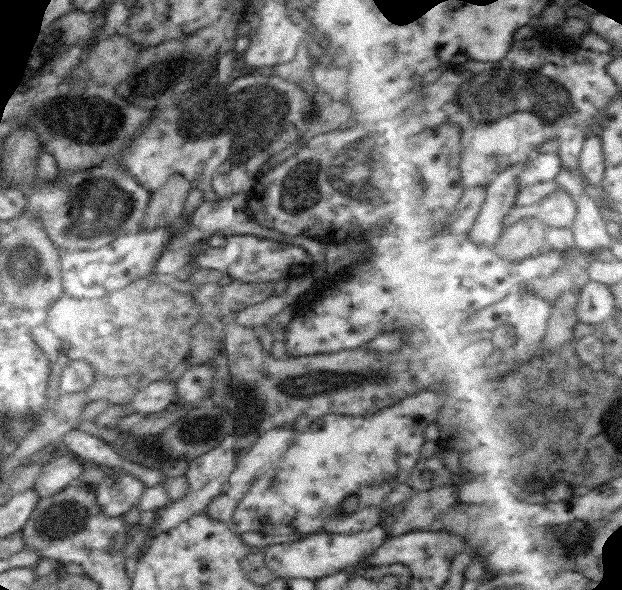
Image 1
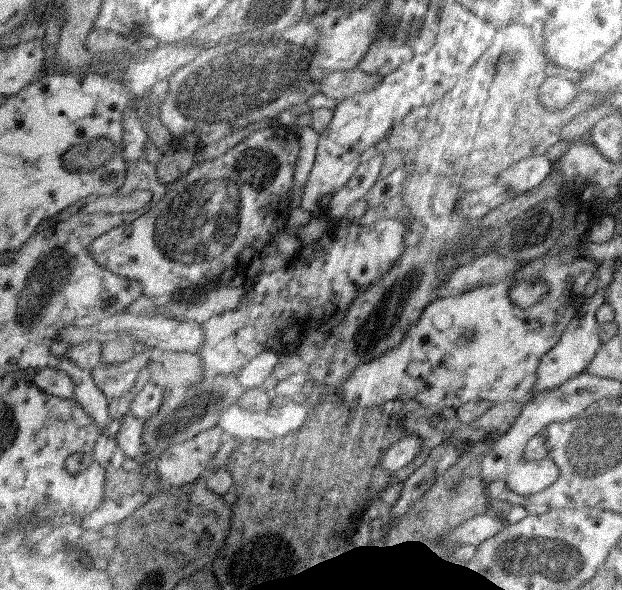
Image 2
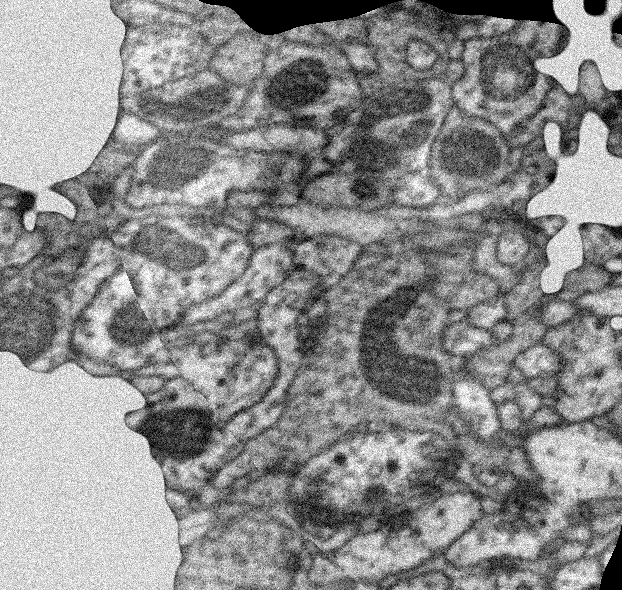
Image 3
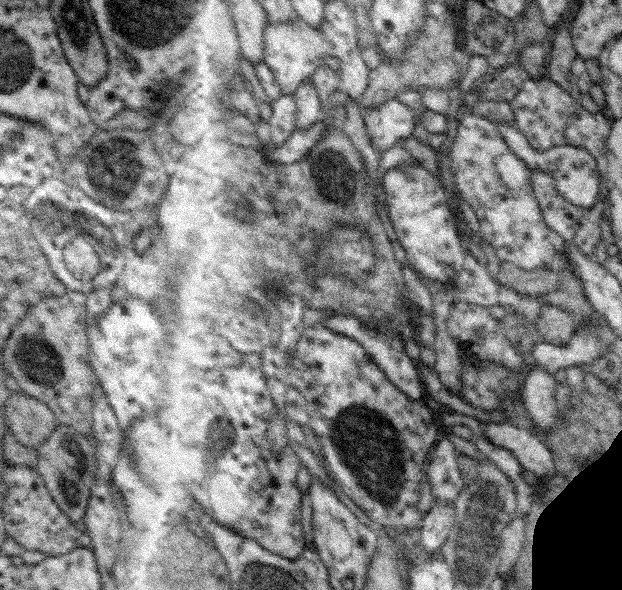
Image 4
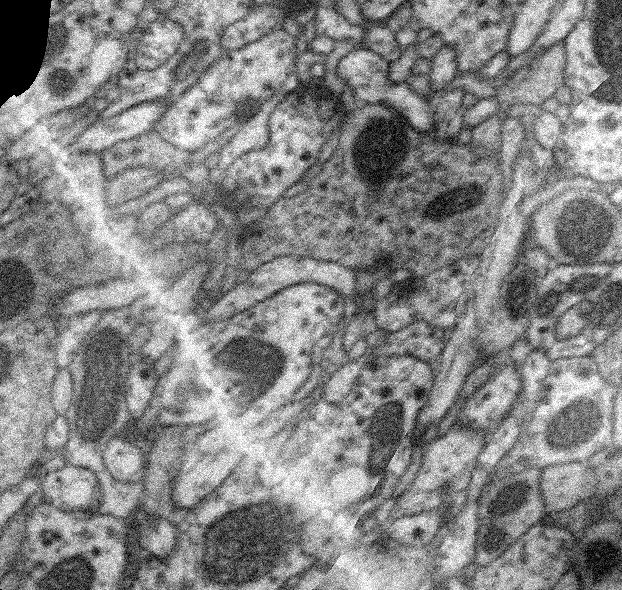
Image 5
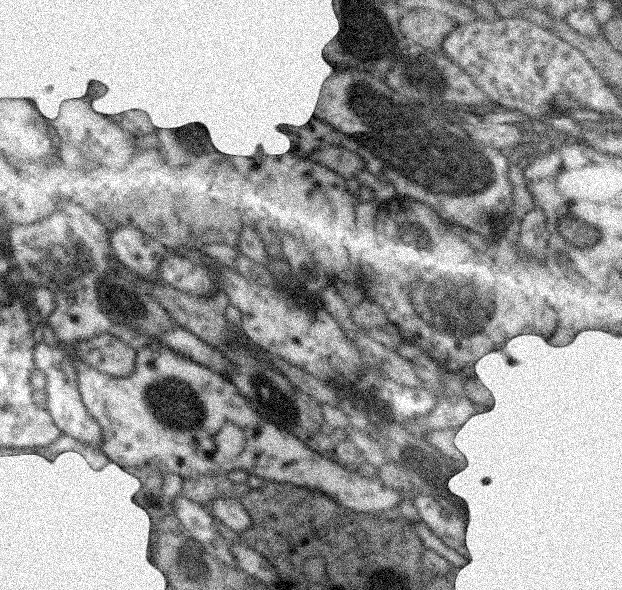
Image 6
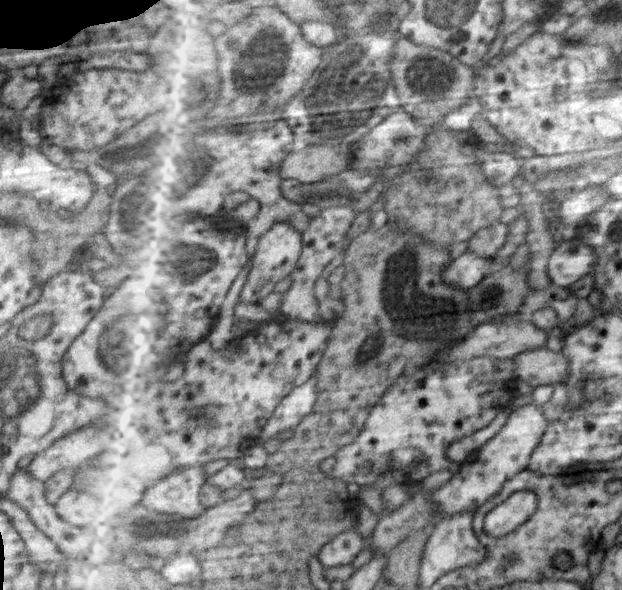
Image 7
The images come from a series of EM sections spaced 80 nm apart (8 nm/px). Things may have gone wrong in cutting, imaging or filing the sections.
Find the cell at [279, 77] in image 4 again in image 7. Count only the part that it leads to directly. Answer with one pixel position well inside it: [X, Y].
[620, 235]

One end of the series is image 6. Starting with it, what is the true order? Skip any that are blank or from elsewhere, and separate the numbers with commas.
6, 2, 1, 7, 3, 5, 4

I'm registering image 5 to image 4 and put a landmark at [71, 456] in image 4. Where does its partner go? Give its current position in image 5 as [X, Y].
[507, 505]

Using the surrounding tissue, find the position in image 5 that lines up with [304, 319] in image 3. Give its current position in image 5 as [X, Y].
[383, 284]

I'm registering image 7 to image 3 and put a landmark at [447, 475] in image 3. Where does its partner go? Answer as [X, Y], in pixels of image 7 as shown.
[506, 400]

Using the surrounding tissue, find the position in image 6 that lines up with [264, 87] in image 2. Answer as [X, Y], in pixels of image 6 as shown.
[408, 161]

